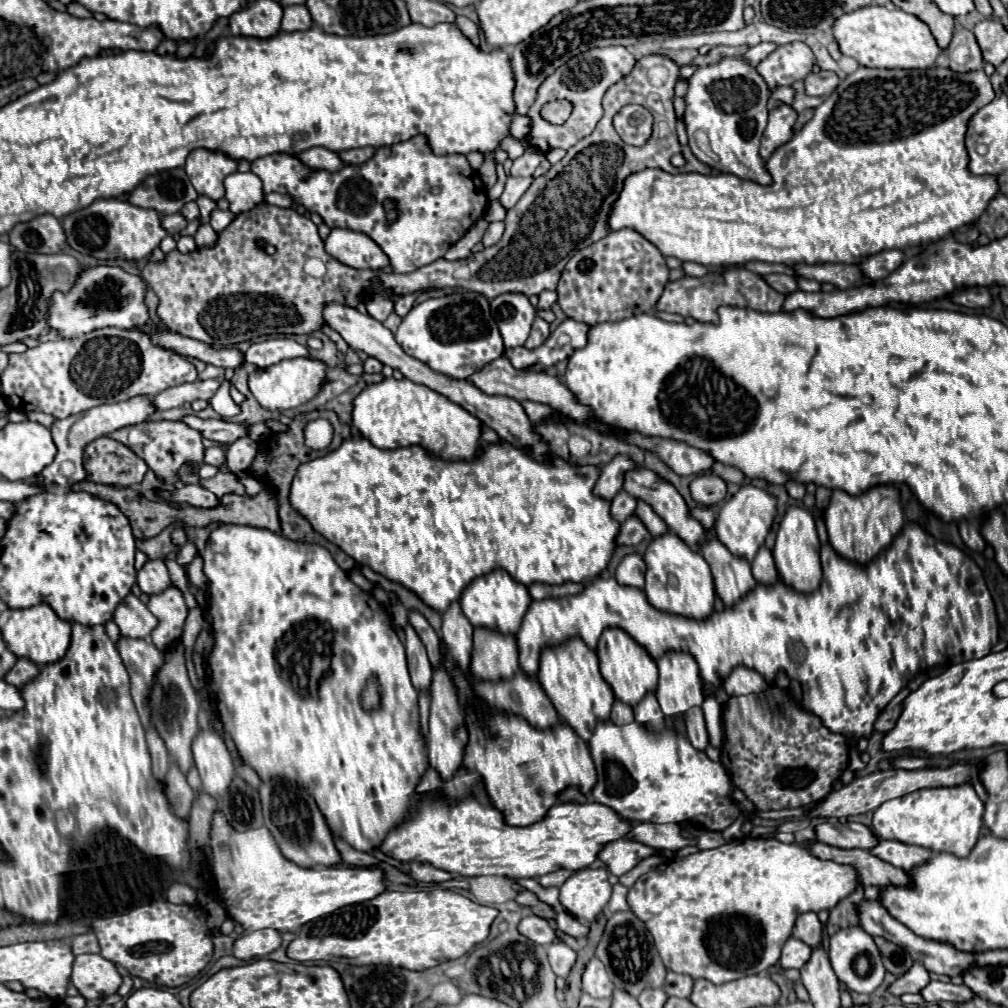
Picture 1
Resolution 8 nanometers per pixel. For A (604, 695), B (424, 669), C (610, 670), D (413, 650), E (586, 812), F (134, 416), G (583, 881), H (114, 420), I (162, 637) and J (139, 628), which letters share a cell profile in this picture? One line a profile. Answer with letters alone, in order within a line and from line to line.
A
B D
C
E
F H
G
I
J

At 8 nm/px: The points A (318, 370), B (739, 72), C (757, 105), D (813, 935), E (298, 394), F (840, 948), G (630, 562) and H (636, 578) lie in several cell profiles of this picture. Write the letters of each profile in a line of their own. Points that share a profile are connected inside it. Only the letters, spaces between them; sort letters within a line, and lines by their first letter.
A E
B C
D
F
G H

